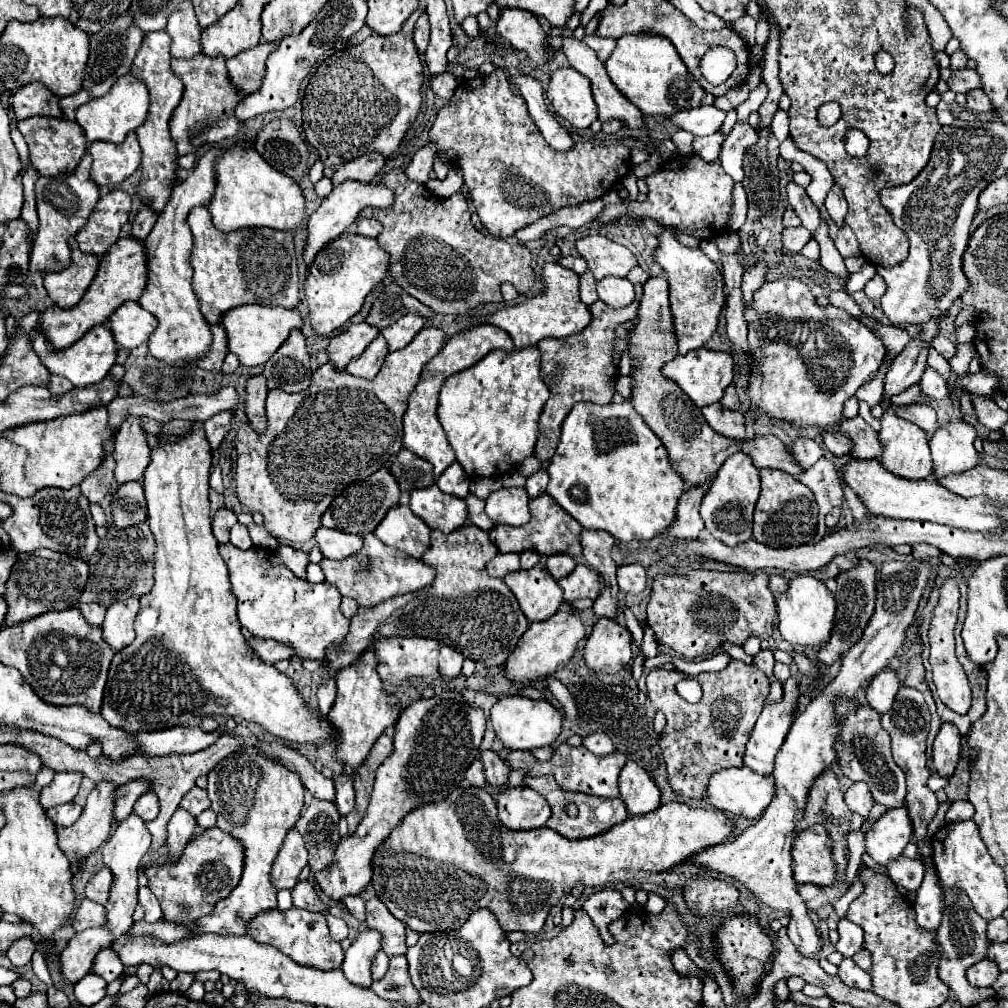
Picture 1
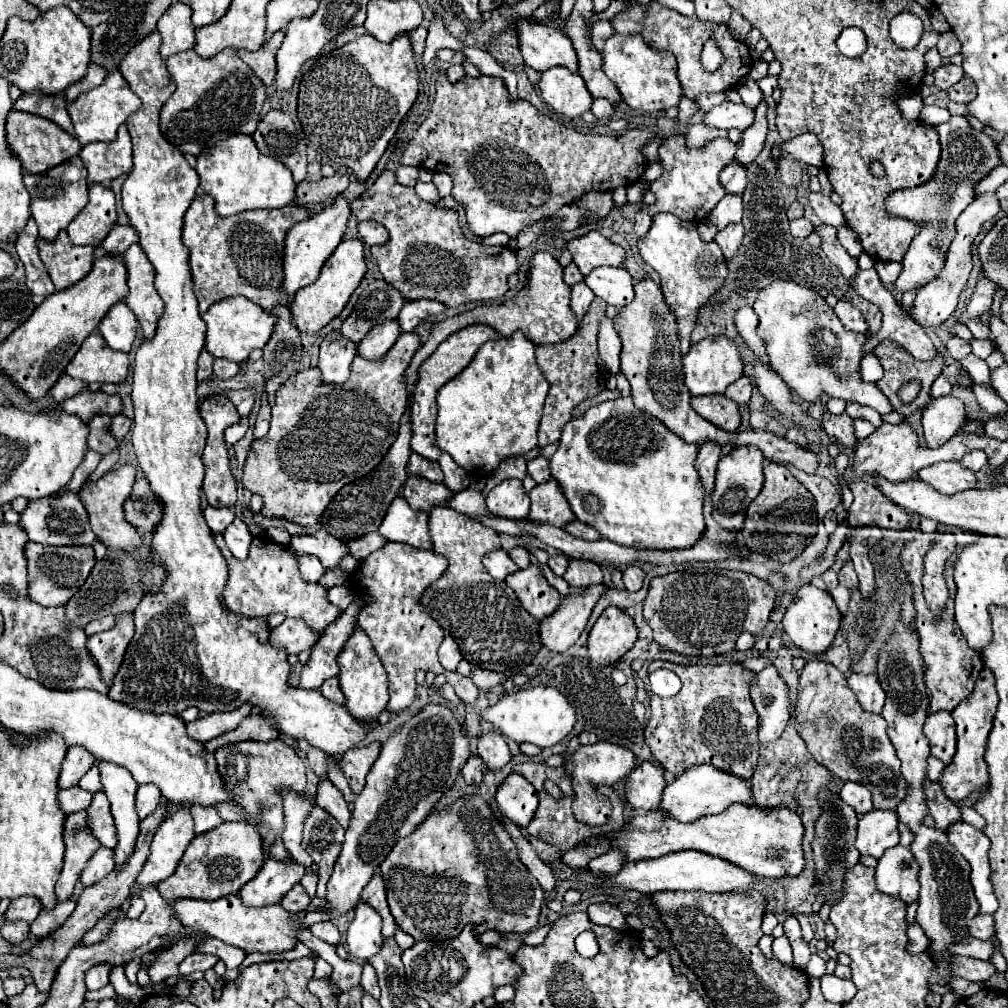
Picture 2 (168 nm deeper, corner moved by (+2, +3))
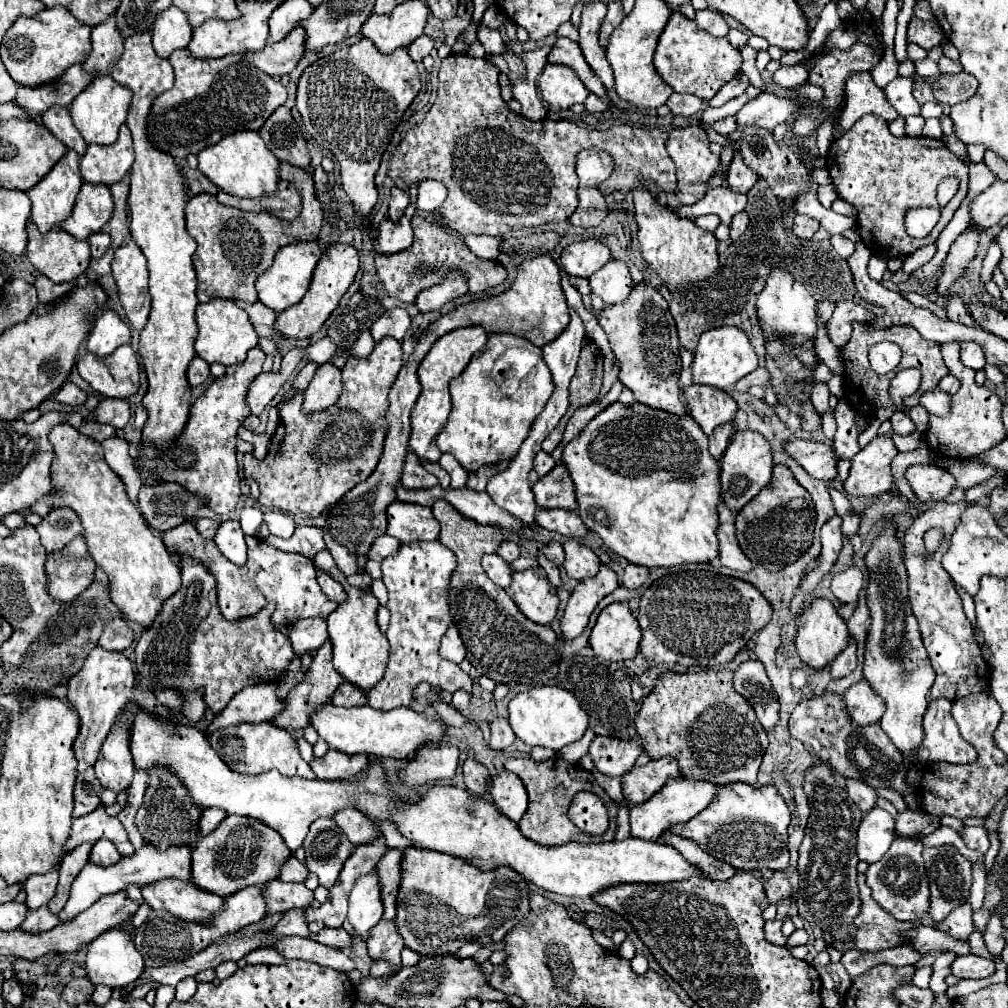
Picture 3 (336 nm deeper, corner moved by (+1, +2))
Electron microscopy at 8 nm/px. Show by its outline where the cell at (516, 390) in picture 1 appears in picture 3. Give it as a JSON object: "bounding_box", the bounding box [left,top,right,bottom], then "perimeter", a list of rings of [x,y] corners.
{"bounding_box":[437,333,555,471],"perimeter":[[[509,333],[489,335],[483,351],[473,355],[465,371],[449,383],[453,409],[437,437],[443,453],[457,457],[465,471],[501,459],[513,459],[529,435],[531,423],[549,401],[555,383],[537,345]]]}

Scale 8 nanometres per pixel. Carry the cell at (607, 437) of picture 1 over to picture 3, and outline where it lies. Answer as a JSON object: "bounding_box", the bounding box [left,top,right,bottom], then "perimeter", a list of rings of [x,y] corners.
{"bounding_box":[563,401,721,569],"perimeter":[[[615,401],[613,405],[603,409],[595,419],[591,419],[589,425],[581,431],[581,435],[575,437],[571,443],[567,443],[567,447],[563,451],[565,465],[571,473],[573,483],[575,483],[579,517],[583,519],[583,523],[591,531],[595,531],[603,539],[607,549],[611,549],[613,553],[617,553],[619,557],[625,557],[629,563],[635,563],[635,565],[643,565],[643,567],[651,569],[651,567],[677,567],[681,563],[709,563],[709,561],[717,559],[719,557],[719,541],[717,541],[719,513],[717,513],[717,505],[721,501],[721,483],[719,483],[719,461],[711,457],[707,447],[709,447],[707,435],[701,431],[701,427],[689,415],[675,417],[675,415],[665,413],[661,409],[645,407],[637,401],[631,405],[623,405],[623,403]]]}

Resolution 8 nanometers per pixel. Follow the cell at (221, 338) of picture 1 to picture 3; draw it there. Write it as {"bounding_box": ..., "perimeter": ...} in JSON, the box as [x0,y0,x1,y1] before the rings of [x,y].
{"bounding_box":[187,357,209,387],"perimeter":[[[193,357],[193,361],[189,363],[189,369],[187,369],[187,379],[189,379],[191,387],[205,383],[209,379],[209,365],[205,361],[201,361],[201,357]]]}

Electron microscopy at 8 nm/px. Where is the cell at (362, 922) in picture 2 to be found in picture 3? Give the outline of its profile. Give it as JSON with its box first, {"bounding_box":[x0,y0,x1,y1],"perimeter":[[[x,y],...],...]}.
{"bounding_box":[349,873,383,941],"perimeter":[[[377,873],[361,875],[349,895],[349,923],[367,941],[369,929],[383,917],[381,901],[381,881]]]}

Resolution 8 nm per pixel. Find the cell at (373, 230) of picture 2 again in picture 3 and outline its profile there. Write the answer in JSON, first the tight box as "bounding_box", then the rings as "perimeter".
{"bounding_box":[375,202,417,255],"perimeter":[[[414,202],[405,209],[405,213],[401,215],[399,221],[385,219],[379,225],[377,245],[375,245],[377,253],[385,253],[385,255],[399,253],[399,251],[405,251],[413,245],[413,229],[411,229],[409,221],[415,215],[416,210],[417,204]]]}

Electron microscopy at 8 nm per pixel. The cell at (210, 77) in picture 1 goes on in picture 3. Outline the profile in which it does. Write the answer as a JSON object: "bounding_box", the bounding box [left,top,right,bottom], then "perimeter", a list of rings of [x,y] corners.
{"bounding_box":[147,49,287,161],"perimeter":[[[177,49],[169,57],[175,69],[175,85],[153,99],[147,117],[147,137],[155,149],[183,161],[189,153],[215,145],[229,133],[241,129],[259,131],[269,115],[287,99],[287,89],[277,77],[261,73],[243,55],[221,59],[197,59],[187,49]]]}

